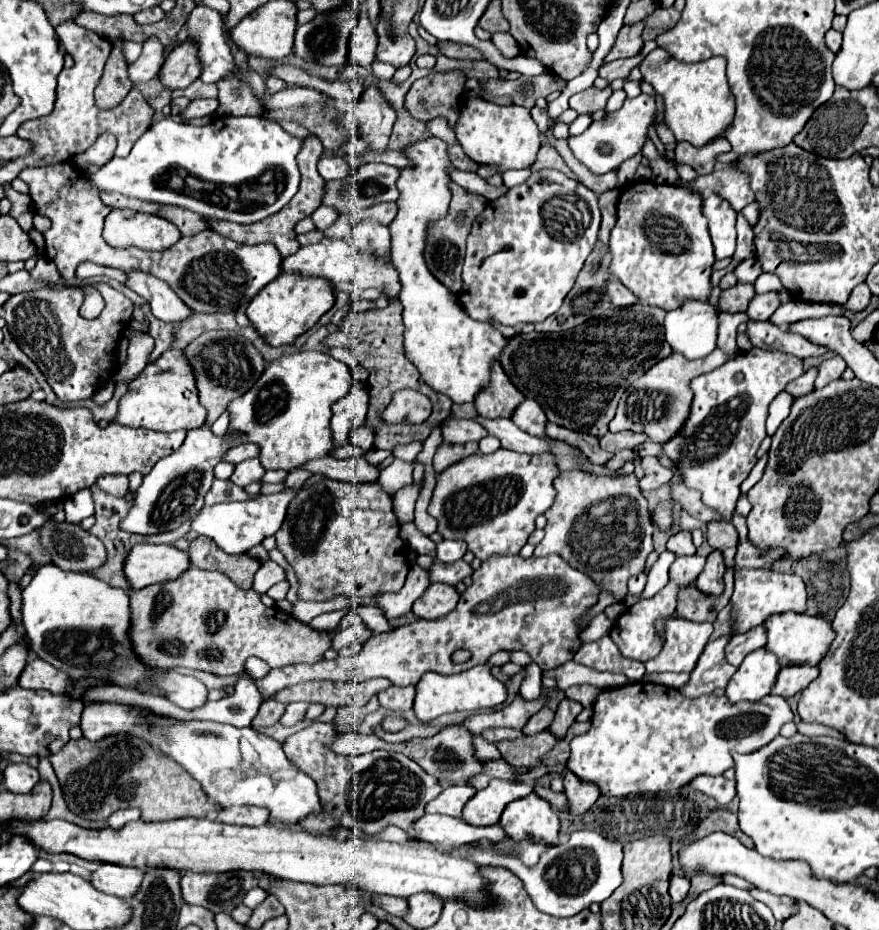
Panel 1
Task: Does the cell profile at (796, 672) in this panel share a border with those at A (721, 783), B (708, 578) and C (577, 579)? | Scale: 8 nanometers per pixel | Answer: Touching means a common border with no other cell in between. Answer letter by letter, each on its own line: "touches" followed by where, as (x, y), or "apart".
A: apart
B: apart
C: apart

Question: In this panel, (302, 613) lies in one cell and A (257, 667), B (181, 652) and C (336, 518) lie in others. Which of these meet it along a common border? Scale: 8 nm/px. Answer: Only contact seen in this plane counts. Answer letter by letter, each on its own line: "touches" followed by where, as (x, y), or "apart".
A: apart
B: touches (297, 619)
C: touches (327, 600)

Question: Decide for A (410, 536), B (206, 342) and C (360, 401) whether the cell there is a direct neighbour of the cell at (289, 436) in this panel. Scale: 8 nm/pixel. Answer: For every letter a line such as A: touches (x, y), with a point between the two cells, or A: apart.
A: apart
B: touches (248, 389)
C: touches (331, 415)

